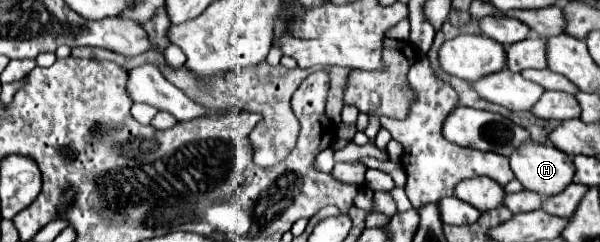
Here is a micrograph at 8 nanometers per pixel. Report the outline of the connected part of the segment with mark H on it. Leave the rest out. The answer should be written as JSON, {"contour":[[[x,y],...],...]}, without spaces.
{"contour":[[[528,141],[520,145],[510,155],[510,167],[524,189],[542,197],[558,195],[574,177],[572,157],[550,143]]]}

